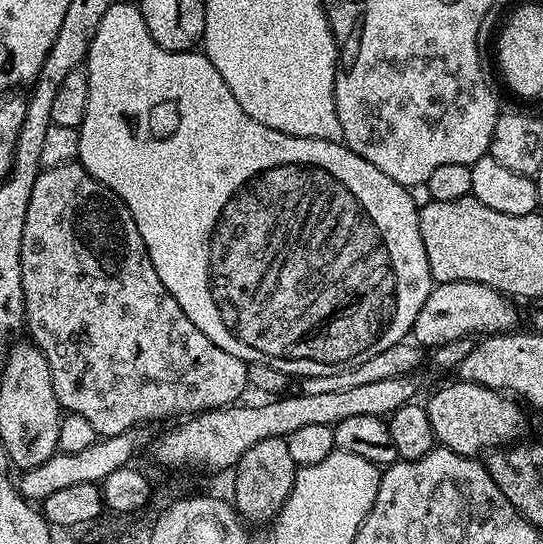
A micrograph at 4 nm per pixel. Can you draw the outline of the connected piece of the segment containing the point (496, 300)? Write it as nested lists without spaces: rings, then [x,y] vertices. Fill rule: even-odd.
[[[462,280],[435,284],[429,298],[425,298],[425,306],[417,310],[417,318],[413,322],[410,335],[420,348],[434,350],[466,336],[475,338],[480,334],[510,332],[516,327],[515,308],[511,304],[514,303],[496,288],[477,282]]]

